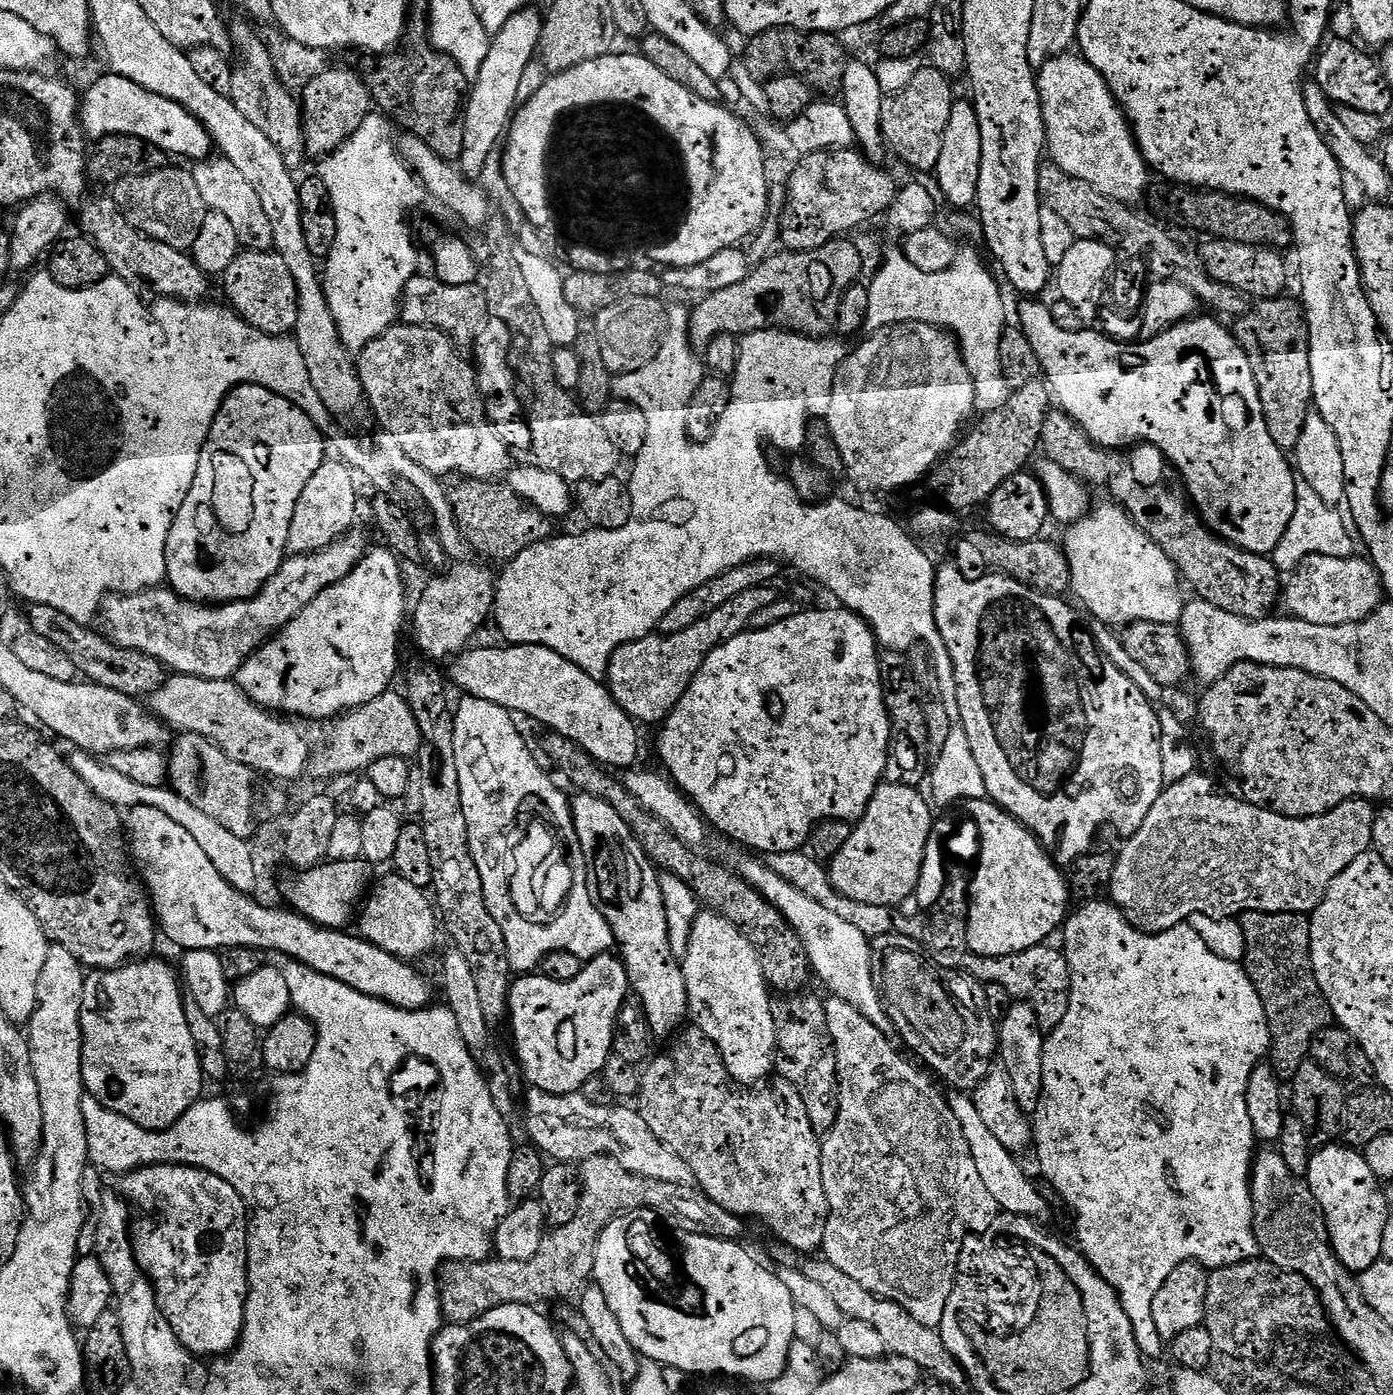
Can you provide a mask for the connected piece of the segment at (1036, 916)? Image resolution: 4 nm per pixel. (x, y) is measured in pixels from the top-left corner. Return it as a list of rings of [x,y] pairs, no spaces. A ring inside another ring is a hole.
[[[985,798],[983,800],[961,800],[959,804],[949,807],[947,809],[947,811],[945,811],[945,812],[948,812],[948,813],[946,813],[944,817],[939,817],[939,819],[937,819],[935,821],[936,825],[938,826],[938,836],[934,835],[933,832],[929,835],[929,842],[928,842],[928,845],[926,846],[926,854],[924,855],[924,865],[922,866],[922,874],[918,878],[918,886],[916,887],[916,890],[914,893],[914,895],[918,898],[918,902],[920,903],[921,909],[928,910],[928,907],[930,907],[931,904],[935,902],[935,900],[937,900],[937,902],[943,901],[944,895],[946,895],[946,888],[948,888],[948,872],[946,872],[946,882],[944,882],[944,872],[942,872],[942,874],[940,874],[940,871],[939,871],[938,867],[936,866],[936,863],[938,862],[938,859],[940,857],[940,852],[938,852],[938,844],[940,844],[940,832],[942,832],[942,830],[944,830],[944,832],[946,832],[946,830],[948,830],[948,828],[950,828],[950,826],[952,826],[952,842],[950,842],[950,848],[952,848],[952,850],[948,850],[948,852],[946,852],[946,854],[948,854],[948,856],[952,856],[952,854],[954,854],[954,852],[958,852],[958,854],[960,854],[960,850],[962,850],[962,854],[970,854],[970,852],[972,852],[972,850],[976,850],[976,846],[978,846],[978,840],[980,840],[980,834],[984,834],[983,868],[984,868],[984,874],[986,874],[986,890],[984,890],[984,892],[988,892],[988,894],[990,894],[990,898],[984,898],[984,920],[980,920],[980,918],[964,918],[964,946],[966,946],[967,951],[968,950],[972,951],[972,954],[975,954],[976,956],[1005,956],[1006,954],[1018,954],[1022,950],[1030,950],[1034,946],[1038,946],[1039,944],[1045,943],[1045,941],[1047,941],[1049,939],[1047,936],[1052,936],[1055,934],[1055,932],[1057,935],[1058,929],[1061,927],[1061,925],[1063,925],[1066,917],[1069,915],[1069,912],[1070,912],[1070,907],[1068,908],[1068,904],[1070,905],[1070,893],[1068,891],[1068,882],[1067,882],[1065,873],[1063,871],[1061,871],[1061,869],[1058,867],[1056,861],[1053,860],[1051,855],[1049,855],[1049,853],[1045,850],[1045,848],[1042,847],[1039,840],[1037,840],[1037,838],[1036,838],[1036,835],[1034,835],[1033,832],[1028,831],[1028,829],[1025,828],[1024,825],[1021,824],[1019,820],[1014,819],[1013,816],[1011,816],[1009,814],[1009,812],[1005,812],[1004,809],[998,807],[997,804],[992,803],[992,801],[987,798]],[[960,840],[972,840],[972,844],[966,844],[966,846],[970,846],[970,852],[966,852],[966,846],[964,846],[964,844],[958,844],[958,842],[960,842]]]

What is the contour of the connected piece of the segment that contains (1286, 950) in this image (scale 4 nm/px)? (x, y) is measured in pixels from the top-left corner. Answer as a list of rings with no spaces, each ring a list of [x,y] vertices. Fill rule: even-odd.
[[[1243,912],[1238,919],[1246,938],[1242,963],[1258,990],[1258,998],[1262,998],[1270,1026],[1270,1063],[1281,1081],[1291,1082],[1309,1059],[1312,1039],[1334,1020],[1314,974],[1310,954],[1312,922],[1299,912]]]

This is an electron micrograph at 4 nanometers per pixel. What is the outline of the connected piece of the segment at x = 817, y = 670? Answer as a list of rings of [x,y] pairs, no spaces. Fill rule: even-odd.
[[[843,606],[816,608],[813,612],[797,610],[793,616],[774,626],[754,628],[730,638],[718,650],[702,662],[702,670],[690,682],[686,694],[674,706],[674,710],[659,725],[660,737],[656,740],[656,752],[664,763],[663,771],[673,784],[696,805],[700,815],[713,829],[724,836],[753,848],[756,852],[798,852],[807,845],[812,831],[823,820],[847,820],[855,822],[870,806],[874,790],[885,779],[888,771],[888,754],[892,746],[892,719],[884,701],[884,678],[880,672],[881,649],[867,620]]]

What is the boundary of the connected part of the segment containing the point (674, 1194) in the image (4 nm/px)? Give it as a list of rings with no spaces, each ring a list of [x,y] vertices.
[[[613,1156],[586,1158],[578,1171],[584,1186],[578,1214],[574,1214],[566,1226],[551,1229],[545,1235],[542,1246],[538,1246],[538,1254],[534,1254],[534,1258],[522,1262],[499,1258],[458,1260],[440,1269],[440,1315],[448,1324],[469,1324],[498,1306],[544,1306],[540,1304],[548,1304],[551,1300],[564,1302],[575,1297],[593,1279],[596,1247],[602,1230],[606,1230],[609,1222],[616,1217],[640,1212],[643,1208],[657,1212],[672,1232],[702,1234],[706,1238],[719,1240],[741,1239],[741,1217],[730,1214],[730,1210],[722,1210],[722,1206],[705,1199],[693,1187],[642,1178],[626,1170],[626,1166],[622,1166],[622,1162]]]

